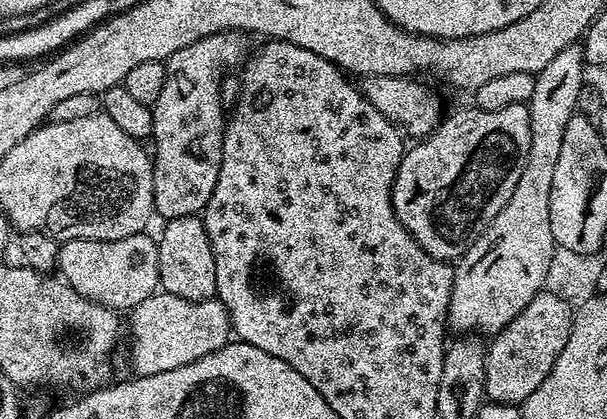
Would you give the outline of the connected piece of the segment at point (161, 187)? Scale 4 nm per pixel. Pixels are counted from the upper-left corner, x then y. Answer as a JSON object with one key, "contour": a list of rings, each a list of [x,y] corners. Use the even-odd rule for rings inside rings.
{"contour":[[[240,31],[214,33],[189,47],[181,47],[165,64],[165,87],[161,87],[161,95],[157,95],[157,103],[153,106],[153,131],[151,137],[155,141],[153,149],[153,199],[156,214],[163,219],[173,217],[193,217],[202,214],[203,208],[213,195],[213,187],[217,187],[217,175],[221,171],[221,155],[223,154],[223,130],[225,128],[225,109],[223,113],[223,97],[219,94],[219,76],[223,69],[230,65],[244,64],[247,53],[248,34]]]}

